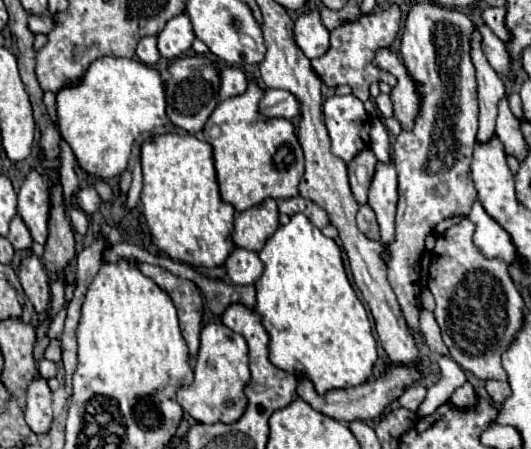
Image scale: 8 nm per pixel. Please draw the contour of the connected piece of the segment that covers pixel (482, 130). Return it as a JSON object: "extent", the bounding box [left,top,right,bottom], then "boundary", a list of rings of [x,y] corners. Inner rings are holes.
{"extent":[471,25,505,141],"boundary":[[[473,25],[471,33],[471,61],[477,71],[477,93],[479,93],[479,141],[487,141],[495,131],[495,113],[499,97],[505,93],[503,79],[487,65],[487,59],[481,51],[481,33],[477,25]]]}

